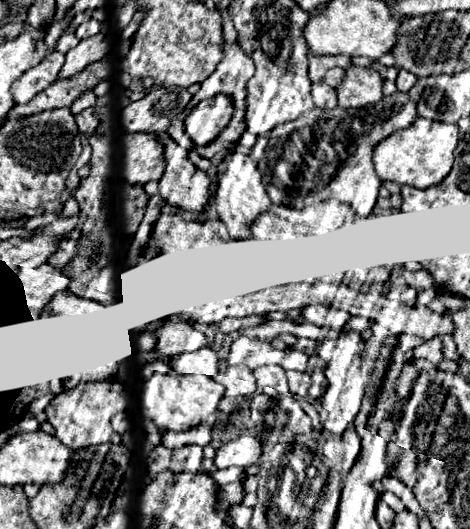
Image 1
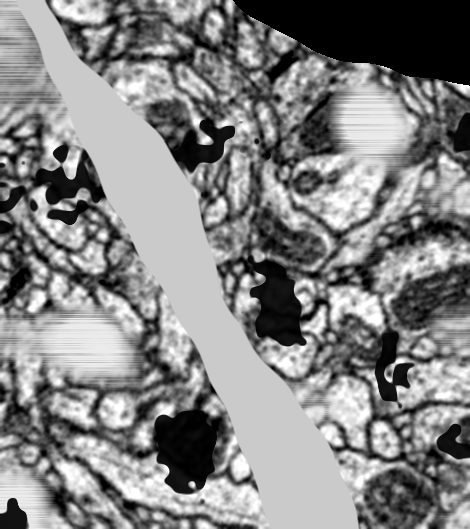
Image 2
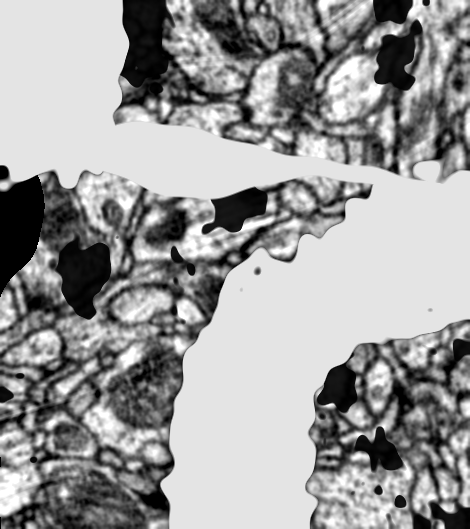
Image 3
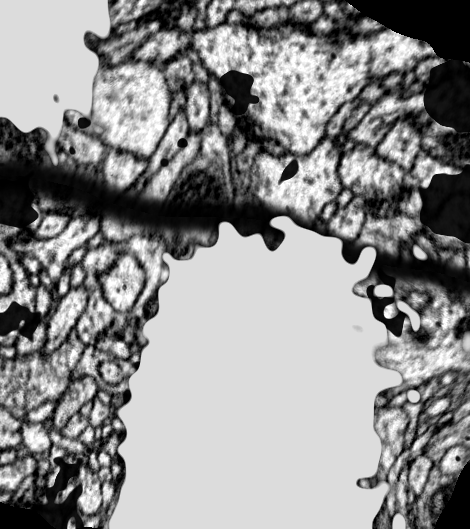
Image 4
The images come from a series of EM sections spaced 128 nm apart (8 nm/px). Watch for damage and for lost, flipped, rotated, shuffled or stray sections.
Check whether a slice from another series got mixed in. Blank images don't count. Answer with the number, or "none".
4

